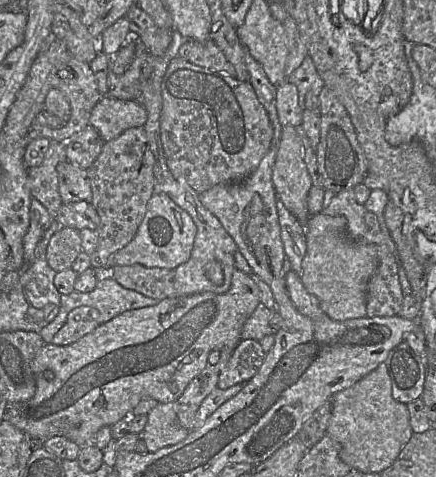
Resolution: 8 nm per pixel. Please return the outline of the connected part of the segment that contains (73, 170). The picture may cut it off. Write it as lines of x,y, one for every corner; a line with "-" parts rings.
69,161
59,163
56,170
63,203
92,202
92,190
87,170

